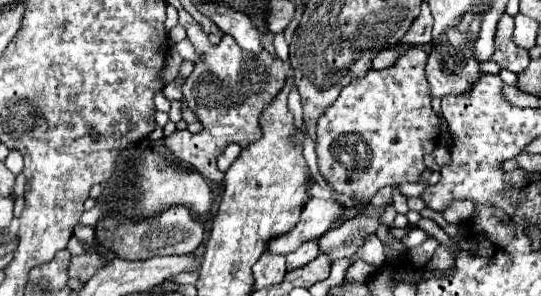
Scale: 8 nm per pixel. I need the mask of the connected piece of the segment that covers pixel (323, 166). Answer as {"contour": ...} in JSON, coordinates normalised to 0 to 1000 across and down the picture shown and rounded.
{"contour":[[[778,159],[749,172],[738,206],[708,240],[686,233],[675,260],[652,267],[630,301],[619,348],[590,395],[582,517],[586,557],[597,605],[616,632],[619,652],[634,652],[656,679],[656,699],[675,699],[689,659],[712,625],[741,625],[749,611],[771,611],[789,571],[782,524],[797,517],[811,463],[811,402],[797,368],[797,307],[786,267],[789,179]]]}

